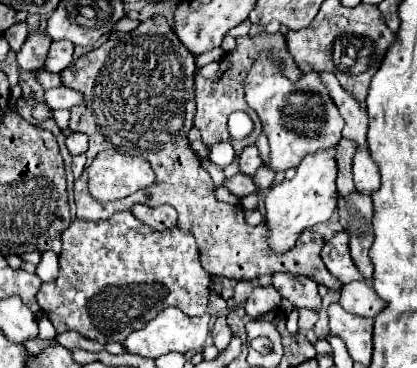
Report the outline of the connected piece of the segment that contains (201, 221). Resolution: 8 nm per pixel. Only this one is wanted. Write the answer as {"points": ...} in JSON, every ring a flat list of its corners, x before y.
{"points":[[152,16,142,20,140,26,128,34,110,34,100,48,90,50,60,74,62,86,84,94,84,100,76,108,70,108,68,128,88,134,88,164,102,150,116,148,124,154,144,156,156,174,148,192,136,192,132,198,116,202,100,202,92,198,88,192,88,176,82,174,74,184,78,218,106,220,114,212,128,210,134,204,170,204,178,212,178,226,196,236,200,262,206,272,234,280,252,280,264,274,290,272,308,276,330,290,340,290,340,280,324,268,320,258,320,250,324,246,324,238,320,234,306,230,290,252,276,254,266,244,268,228,264,224,250,226,244,220,242,206,230,206,216,200,216,186,210,174,200,166,200,160,190,150,186,138,192,128,196,108,194,72,194,56,182,46,172,26,162,16]]}

